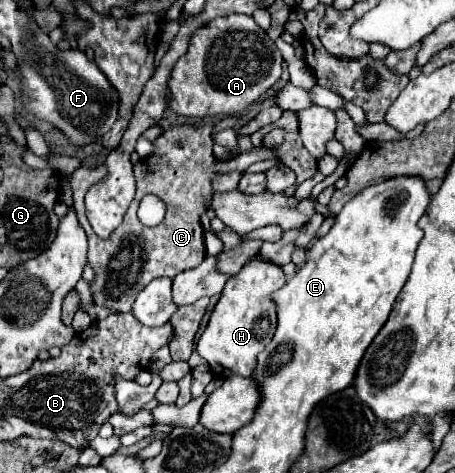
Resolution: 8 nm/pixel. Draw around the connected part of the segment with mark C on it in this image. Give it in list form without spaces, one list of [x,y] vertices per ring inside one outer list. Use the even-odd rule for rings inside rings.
[[[181,125],[181,127],[173,127],[169,131],[165,131],[153,145],[153,153],[147,157],[147,159],[141,159],[139,165],[135,165],[135,179],[137,179],[137,195],[133,199],[133,203],[129,205],[127,213],[125,213],[125,219],[123,219],[123,225],[119,225],[113,235],[109,239],[101,239],[93,233],[87,217],[85,217],[85,203],[83,203],[83,197],[87,193],[87,189],[99,181],[105,173],[105,167],[99,167],[99,169],[85,169],[85,167],[79,167],[71,179],[69,179],[69,185],[73,189],[73,201],[75,201],[75,213],[79,217],[79,223],[81,227],[85,229],[87,233],[87,239],[89,239],[89,265],[95,269],[95,283],[91,285],[93,289],[93,299],[97,305],[101,307],[109,307],[113,311],[119,311],[119,313],[127,313],[131,311],[133,307],[133,301],[137,297],[137,293],[149,283],[153,281],[155,277],[175,277],[177,273],[181,271],[187,271],[187,269],[193,269],[197,267],[203,259],[205,259],[205,243],[203,243],[203,227],[201,227],[201,213],[205,213],[209,209],[209,197],[213,197],[213,177],[217,177],[217,173],[231,173],[231,171],[245,171],[251,163],[257,163],[257,161],[265,161],[265,159],[271,159],[273,153],[269,153],[267,149],[251,149],[247,153],[241,153],[237,155],[235,159],[229,159],[229,161],[219,161],[213,157],[213,139],[211,139],[211,131],[213,131],[213,125]],[[147,193],[155,193],[159,195],[165,203],[167,203],[167,213],[165,213],[165,219],[155,225],[155,227],[147,227],[143,225],[139,219],[137,219],[137,205],[141,201],[143,195]]]

